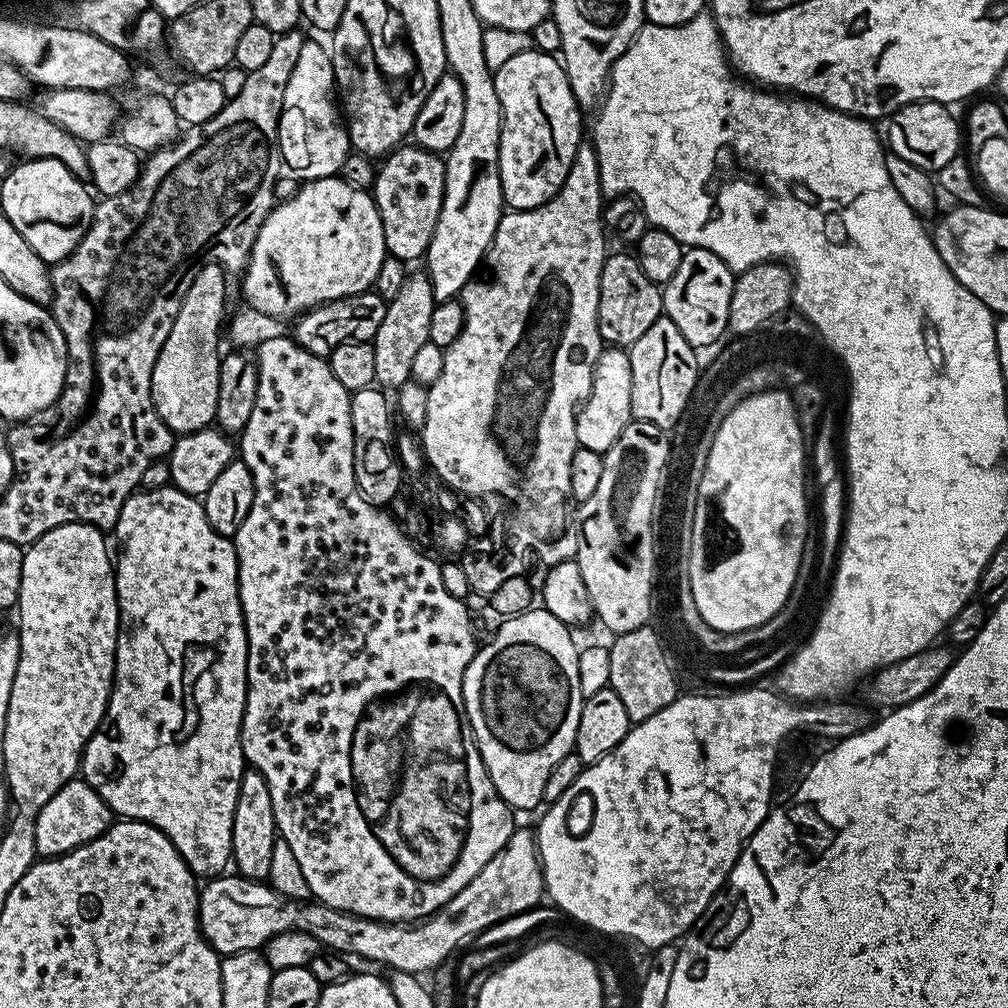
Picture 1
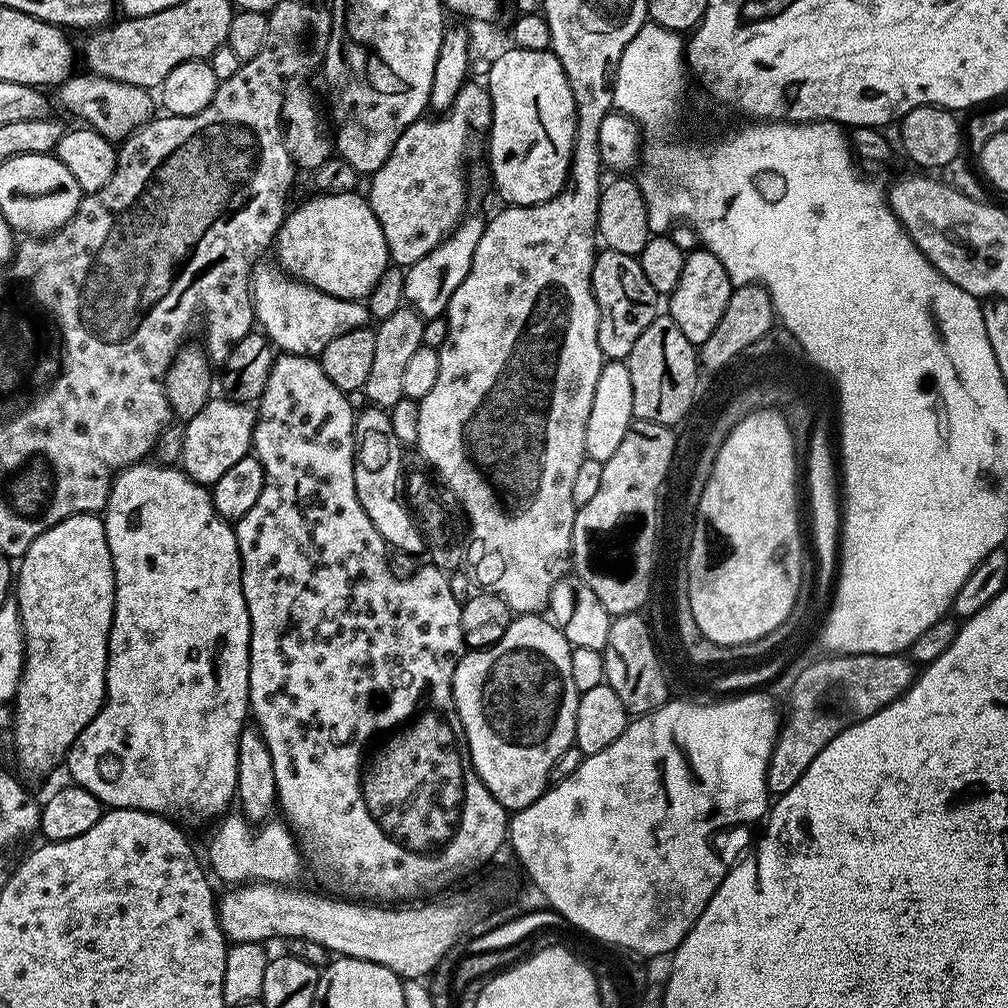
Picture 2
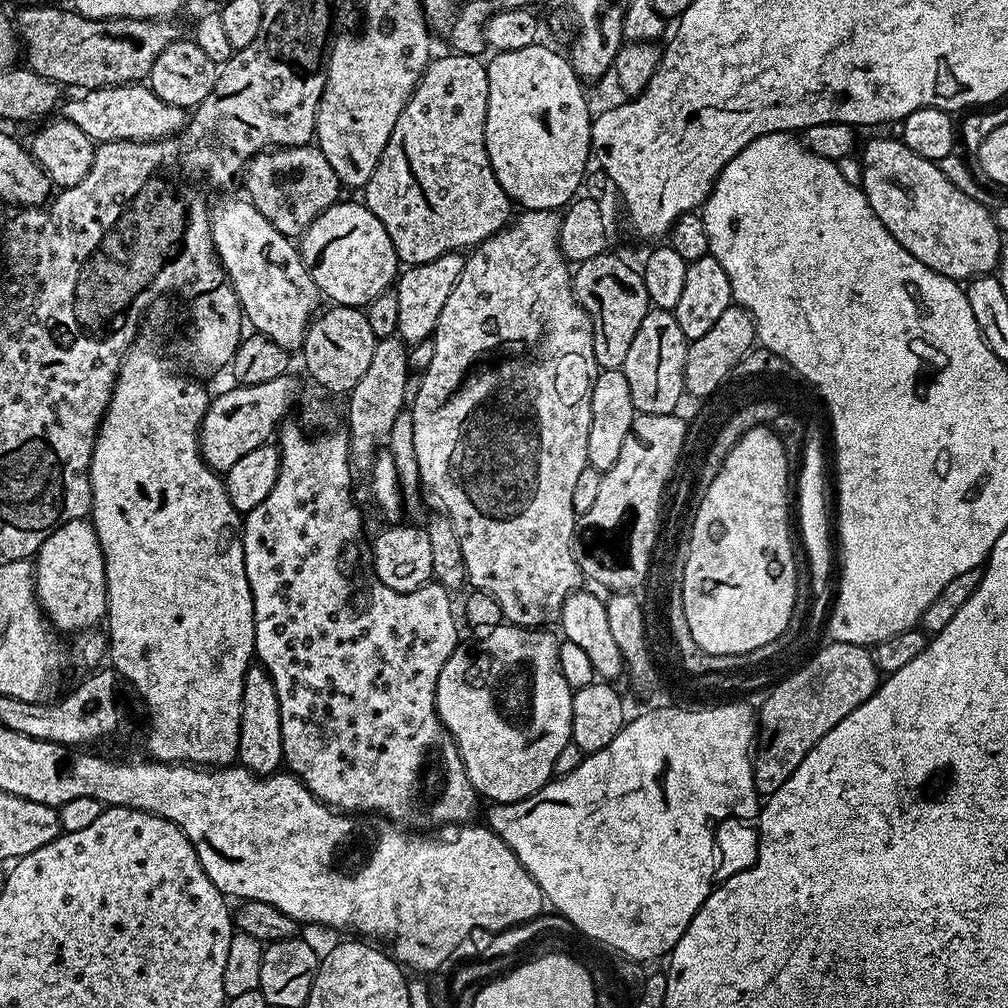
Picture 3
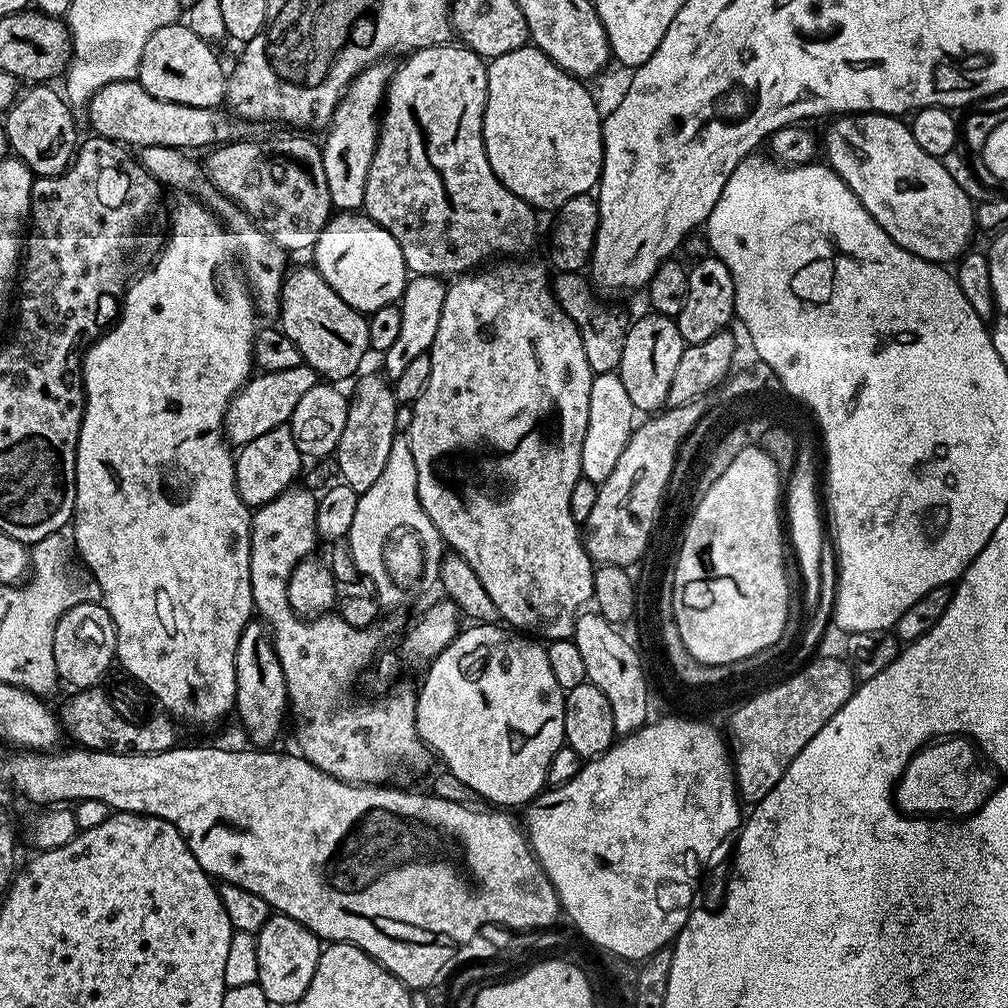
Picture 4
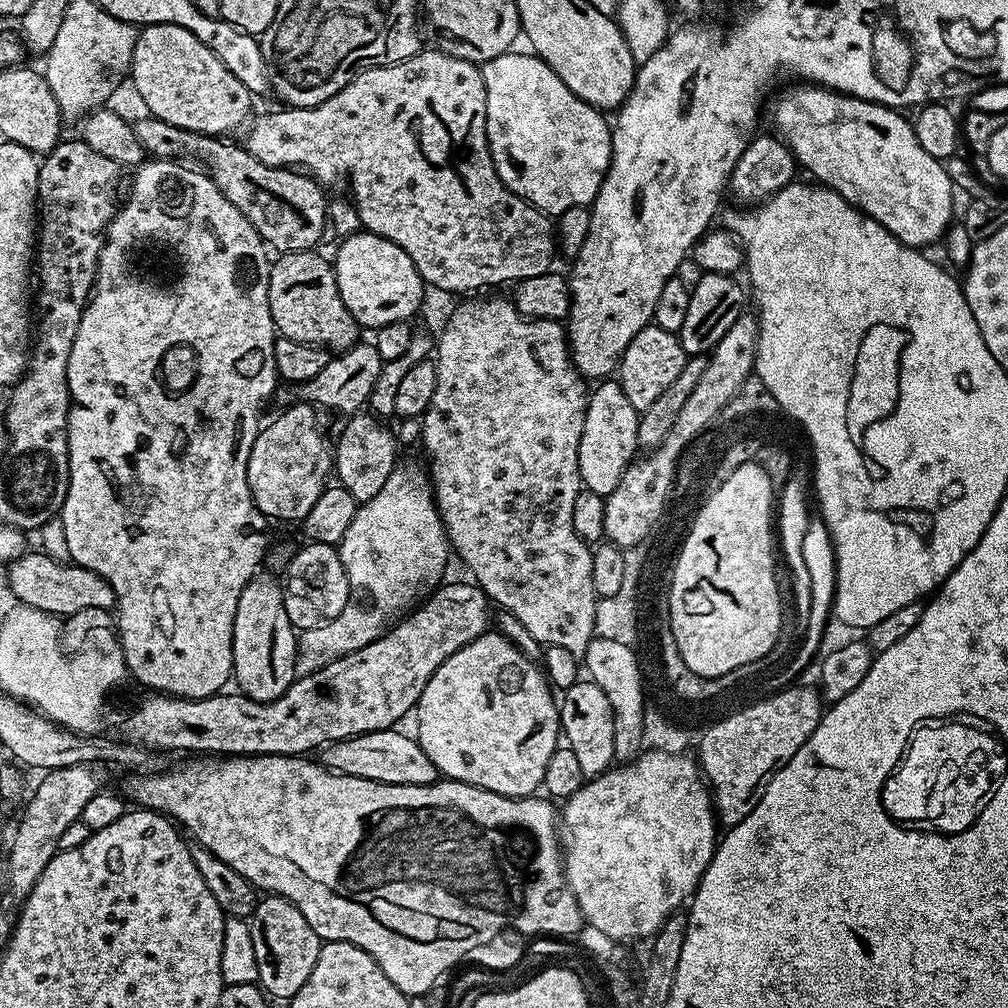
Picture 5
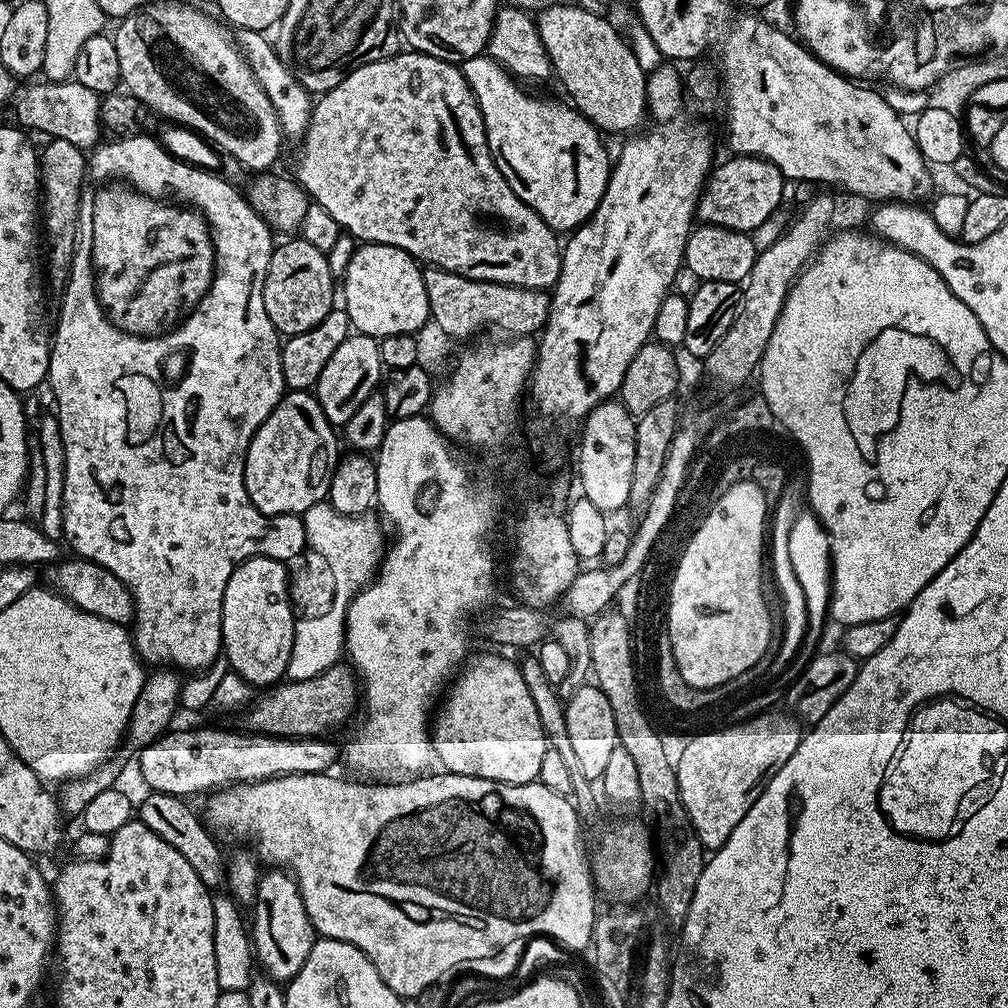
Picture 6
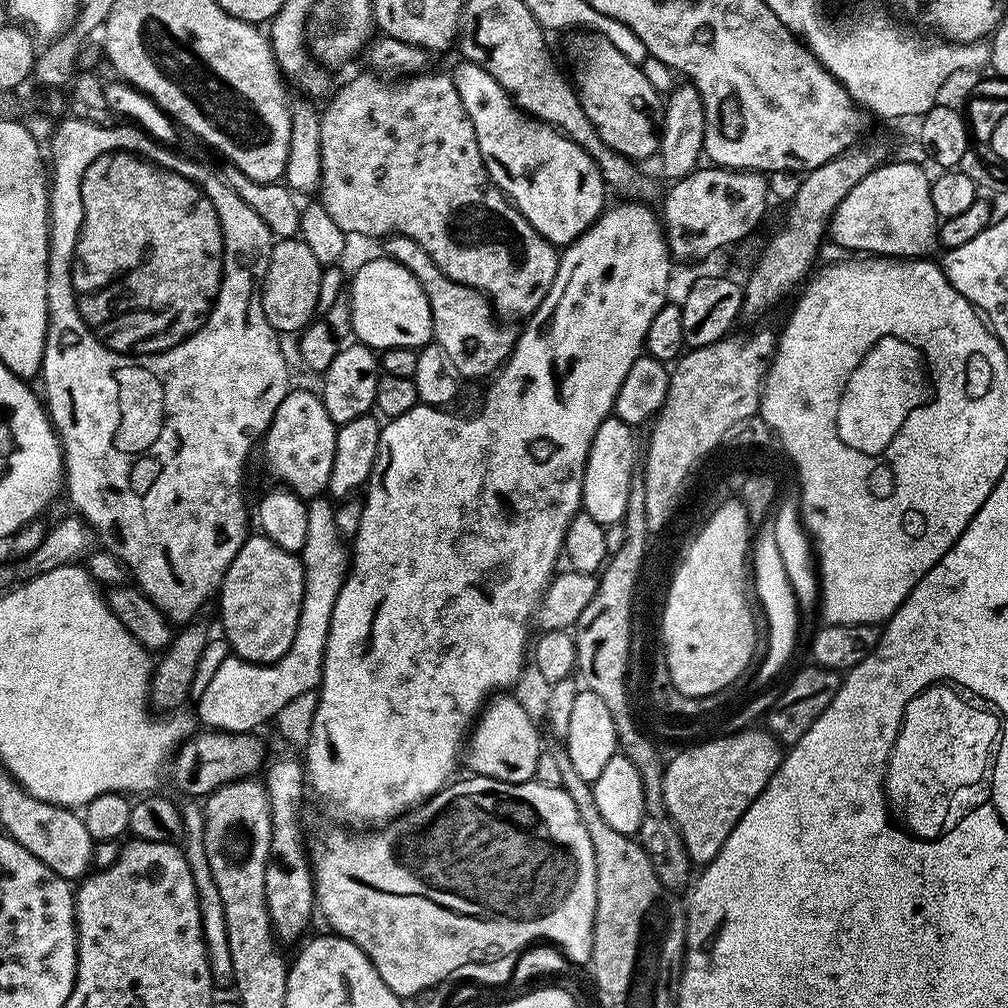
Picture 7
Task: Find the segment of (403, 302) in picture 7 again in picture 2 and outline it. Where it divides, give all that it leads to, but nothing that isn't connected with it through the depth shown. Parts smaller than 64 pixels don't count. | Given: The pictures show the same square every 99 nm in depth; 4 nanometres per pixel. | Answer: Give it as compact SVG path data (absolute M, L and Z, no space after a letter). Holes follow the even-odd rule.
M356 192L316 194L313 200L298 205L293 212L291 209L285 215L279 232L276 233L275 248L277 256L275 259L287 275L303 280L305 284L317 288L320 292L343 300L363 301L370 294L370 290L374 290L378 278L382 278L382 274L390 266L382 226L378 226L378 218L372 213L367 199Z

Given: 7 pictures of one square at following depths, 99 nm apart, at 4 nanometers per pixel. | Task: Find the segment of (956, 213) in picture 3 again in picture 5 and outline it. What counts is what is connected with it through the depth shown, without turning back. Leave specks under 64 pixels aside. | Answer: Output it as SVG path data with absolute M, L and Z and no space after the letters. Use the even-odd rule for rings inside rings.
M796 82L793 88L788 88L776 100L776 105L772 108L772 124L775 135L787 144L792 157L796 159L797 165L801 169L804 168L813 176L813 181L819 182L823 187L830 188L838 193L846 203L854 204L860 211L865 212L870 218L877 220L891 236L896 236L910 248L917 250L927 249L927 244L943 241L949 228L954 223L952 217L952 192L954 193L954 185L952 179L946 174L943 163L935 160L930 154L926 154L926 150L922 150L922 142L918 142L915 127L911 123L908 124L903 120L901 113L894 108L888 108L885 104L875 104L869 100L859 100L853 96L845 96L843 92L833 92L831 88L822 88L812 82Z

